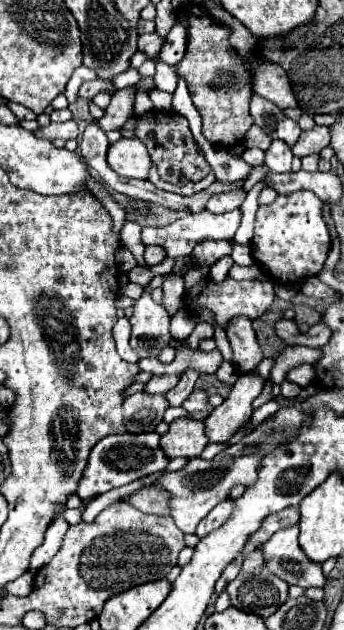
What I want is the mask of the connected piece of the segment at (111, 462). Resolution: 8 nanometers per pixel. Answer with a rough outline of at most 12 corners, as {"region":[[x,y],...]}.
{"region":[[156,432],[94,446],[78,496],[86,502],[168,466]]}

